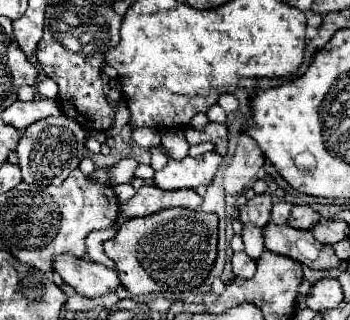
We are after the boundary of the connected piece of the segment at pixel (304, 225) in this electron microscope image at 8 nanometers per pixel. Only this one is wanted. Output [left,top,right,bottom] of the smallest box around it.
[287,206,321,230]

